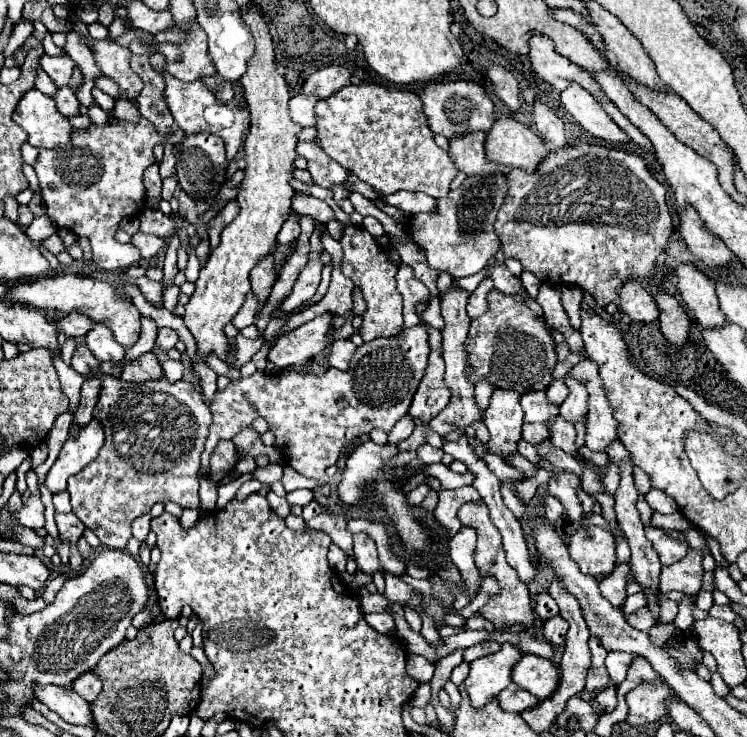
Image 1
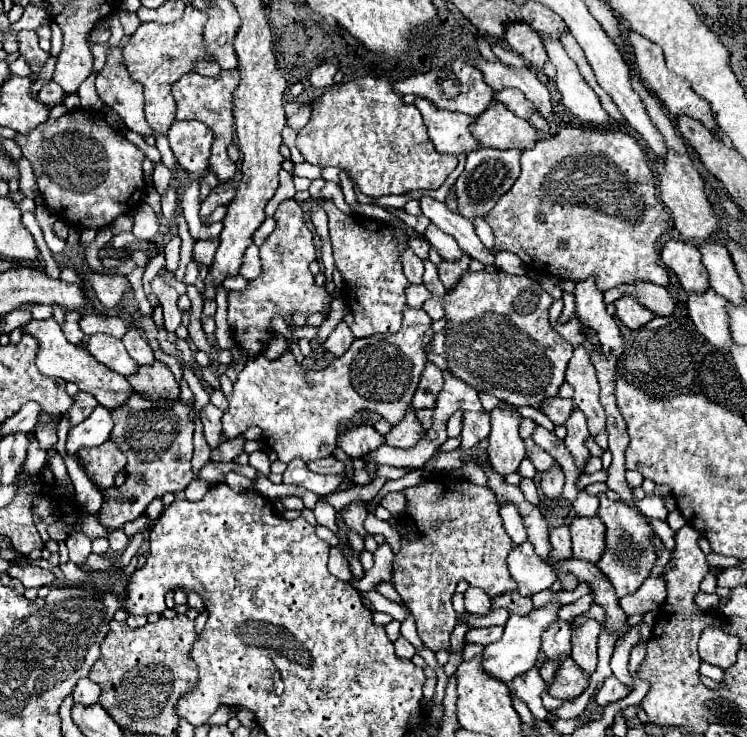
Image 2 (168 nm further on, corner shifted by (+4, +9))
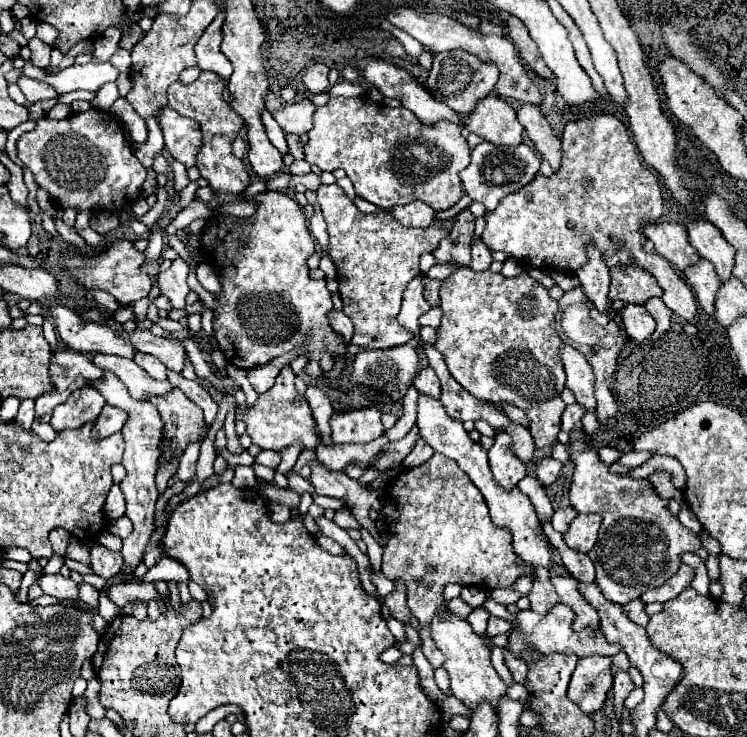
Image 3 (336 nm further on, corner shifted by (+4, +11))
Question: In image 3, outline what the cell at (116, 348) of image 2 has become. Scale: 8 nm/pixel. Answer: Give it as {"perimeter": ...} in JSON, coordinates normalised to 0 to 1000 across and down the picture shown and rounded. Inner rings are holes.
{"perimeter":[[[130,479],[124,493],[133,501],[141,501],[157,509],[165,517],[165,522],[173,528],[175,539],[183,544],[197,544],[199,539],[224,536],[232,528],[226,517],[205,517],[205,512],[199,512],[189,498],[183,498],[178,487]]]}

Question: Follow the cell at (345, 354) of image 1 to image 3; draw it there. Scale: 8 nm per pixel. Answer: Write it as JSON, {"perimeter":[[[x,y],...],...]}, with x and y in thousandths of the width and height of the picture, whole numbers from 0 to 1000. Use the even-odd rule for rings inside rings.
{"perimeter":[[[443,419],[440,427],[438,427],[438,433],[440,433],[440,441],[454,455],[459,455],[459,463],[467,465],[470,463],[470,455],[473,455],[473,438],[470,438],[470,433],[459,422],[451,422],[451,419]]]}

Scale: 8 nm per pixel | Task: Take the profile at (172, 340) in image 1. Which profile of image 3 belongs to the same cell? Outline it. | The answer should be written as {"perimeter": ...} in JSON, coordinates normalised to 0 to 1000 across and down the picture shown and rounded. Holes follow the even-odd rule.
{"perimeter":[[[237,349],[221,370],[213,370],[216,398],[229,406],[232,417],[240,417],[240,419],[248,417],[248,403],[253,398],[250,370],[253,370],[253,360],[245,349]]]}

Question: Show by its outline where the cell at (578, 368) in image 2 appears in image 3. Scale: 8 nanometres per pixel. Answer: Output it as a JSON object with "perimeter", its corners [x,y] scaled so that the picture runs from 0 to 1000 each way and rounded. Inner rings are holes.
{"perimeter":[[[754,468],[751,490],[759,509],[759,525],[767,531],[775,550],[783,555],[797,555],[797,536],[794,536],[794,501],[783,490],[783,484],[764,468]]]}

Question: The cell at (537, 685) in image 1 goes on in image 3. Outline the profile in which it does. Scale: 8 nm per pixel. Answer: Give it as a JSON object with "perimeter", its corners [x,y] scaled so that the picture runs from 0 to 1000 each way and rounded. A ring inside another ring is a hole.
{"perimeter":[[[794,889],[772,897],[770,913],[759,935],[759,946],[783,967],[797,967],[807,962],[807,954],[818,932],[821,932],[818,891]]]}

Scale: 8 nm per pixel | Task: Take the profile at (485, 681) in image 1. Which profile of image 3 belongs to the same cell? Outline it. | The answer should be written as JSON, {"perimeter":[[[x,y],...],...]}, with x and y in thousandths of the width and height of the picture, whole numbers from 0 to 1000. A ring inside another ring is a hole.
{"perimeter":[[[746,821],[746,826],[738,826],[730,837],[724,837],[722,832],[714,832],[714,826],[695,829],[692,832],[695,853],[687,853],[679,878],[687,881],[692,889],[700,889],[700,883],[703,886],[722,886],[722,889],[751,886],[751,889],[772,889],[775,894],[786,891],[786,889],[815,889],[815,891],[821,891],[831,883],[831,875],[813,872],[805,853],[788,853],[786,851],[780,856],[770,856],[767,843],[770,843],[770,832],[759,821]]]}

